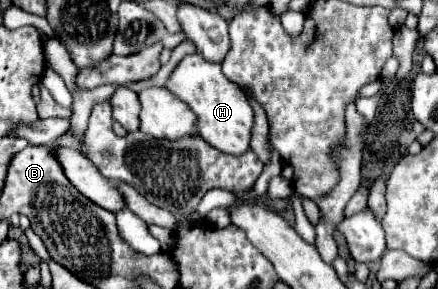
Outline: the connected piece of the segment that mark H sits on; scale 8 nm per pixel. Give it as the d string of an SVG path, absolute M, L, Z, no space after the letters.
M201 53L185 55L165 81L165 87L171 93L175 93L183 103L187 103L189 109L193 109L197 117L195 121L197 133L215 149L231 155L241 155L245 149L249 149L251 125L253 125L251 105L247 97L241 93L241 89L221 73L219 63L205 61Z

